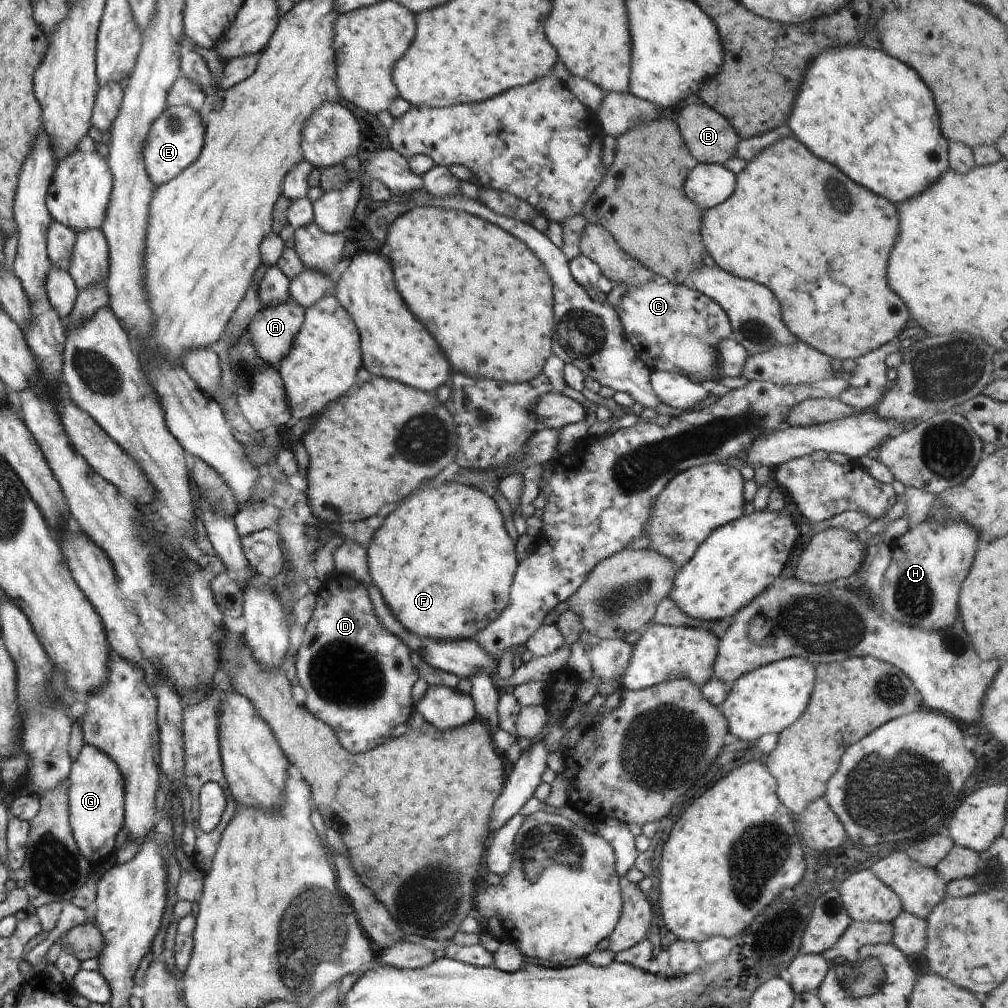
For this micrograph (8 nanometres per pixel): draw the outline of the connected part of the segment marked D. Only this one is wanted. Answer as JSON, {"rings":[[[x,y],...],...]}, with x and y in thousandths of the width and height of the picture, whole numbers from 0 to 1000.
{"rings":[[[333,569],[319,579],[308,617],[304,620],[298,641],[292,644],[295,673],[304,686],[306,706],[320,714],[335,731],[337,740],[347,748],[362,747],[381,738],[391,722],[405,716],[411,705],[409,681],[416,667],[407,652],[407,645],[399,634],[389,629],[373,611],[364,583],[344,570]]]}

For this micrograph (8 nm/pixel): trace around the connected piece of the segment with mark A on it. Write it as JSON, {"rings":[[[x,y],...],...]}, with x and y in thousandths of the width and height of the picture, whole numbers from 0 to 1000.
{"rings":[[[290,295],[274,304],[260,304],[245,325],[257,355],[276,368],[302,315],[303,306]]]}

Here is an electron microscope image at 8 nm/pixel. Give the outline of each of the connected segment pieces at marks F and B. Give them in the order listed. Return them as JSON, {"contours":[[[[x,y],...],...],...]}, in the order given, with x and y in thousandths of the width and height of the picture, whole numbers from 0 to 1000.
{"contours":[[[[453,475],[448,478],[425,476],[425,478],[419,478],[417,484],[415,484],[411,490],[407,490],[403,496],[400,495],[399,498],[386,505],[387,510],[383,512],[379,523],[372,529],[370,536],[363,546],[370,580],[374,585],[377,585],[382,599],[386,601],[393,615],[398,617],[399,621],[407,628],[411,628],[416,632],[419,631],[419,633],[433,635],[433,637],[468,634],[472,629],[476,629],[476,627],[478,627],[486,617],[490,617],[490,615],[494,613],[494,609],[504,601],[506,581],[508,581],[508,577],[510,577],[511,566],[515,560],[511,550],[511,541],[502,527],[500,512],[497,510],[492,498],[479,487],[467,481],[463,481],[459,477],[453,477]]],[[[698,102],[684,103],[668,111],[667,115],[674,125],[683,149],[685,149],[687,155],[693,162],[717,164],[729,155],[734,137],[726,125],[724,125],[719,115],[716,115],[716,113],[710,111],[707,107],[704,107]]]]}

